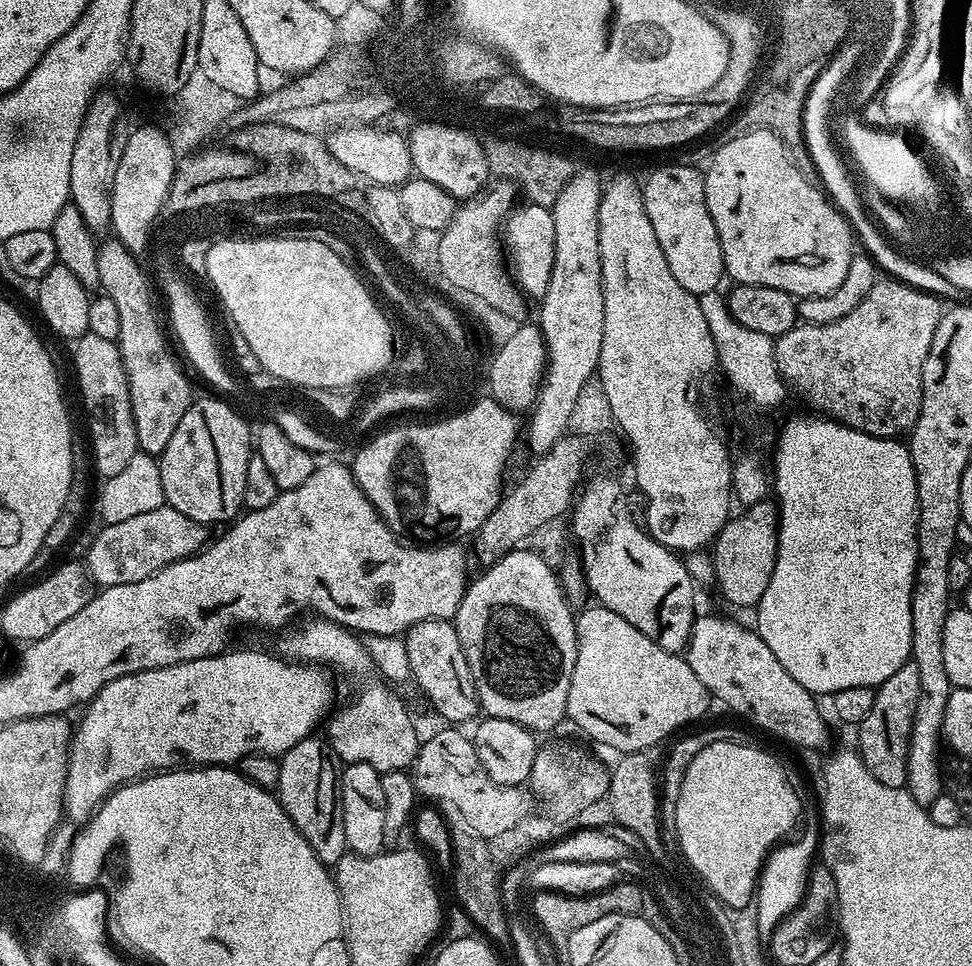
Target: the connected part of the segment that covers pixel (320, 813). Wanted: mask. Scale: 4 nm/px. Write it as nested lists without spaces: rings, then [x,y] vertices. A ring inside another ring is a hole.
[[[309,738],[290,746],[279,757],[280,773],[275,791],[280,805],[294,822],[294,826],[310,842],[314,854],[325,866],[334,866],[348,852],[346,830],[342,830],[340,805],[341,761],[323,739]]]

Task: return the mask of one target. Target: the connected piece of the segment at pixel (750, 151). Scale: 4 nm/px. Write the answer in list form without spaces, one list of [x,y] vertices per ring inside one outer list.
[[[753,128],[744,130],[741,136],[728,140],[707,161],[706,171],[703,173],[704,189],[706,190],[706,206],[710,210],[710,218],[714,218],[714,226],[718,230],[718,238],[724,255],[724,271],[738,284],[753,284],[754,286],[772,286],[774,290],[784,290],[797,298],[811,298],[814,296],[829,296],[838,286],[842,286],[842,278],[846,278],[846,270],[850,270],[850,262],[854,255],[854,233],[847,218],[839,211],[835,204],[815,183],[811,184],[794,165],[788,161],[785,151],[786,144],[770,129]]]

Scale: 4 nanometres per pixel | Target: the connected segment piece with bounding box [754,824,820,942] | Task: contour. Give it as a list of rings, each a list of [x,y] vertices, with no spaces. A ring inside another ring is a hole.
[[[810,824],[804,834],[792,844],[782,844],[769,853],[761,869],[760,878],[757,881],[757,891],[754,897],[754,907],[758,918],[758,934],[762,941],[771,939],[777,925],[783,923],[784,917],[788,912],[794,912],[801,902],[809,873],[813,865],[812,856],[820,842],[819,829]]]

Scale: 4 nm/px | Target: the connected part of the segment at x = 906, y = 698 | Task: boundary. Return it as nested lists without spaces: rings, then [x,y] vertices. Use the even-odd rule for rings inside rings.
[[[911,662],[902,665],[886,682],[876,688],[874,706],[870,714],[858,725],[860,745],[858,751],[866,770],[882,786],[902,788],[908,782],[908,743],[914,726],[914,714],[918,710],[918,666]]]

